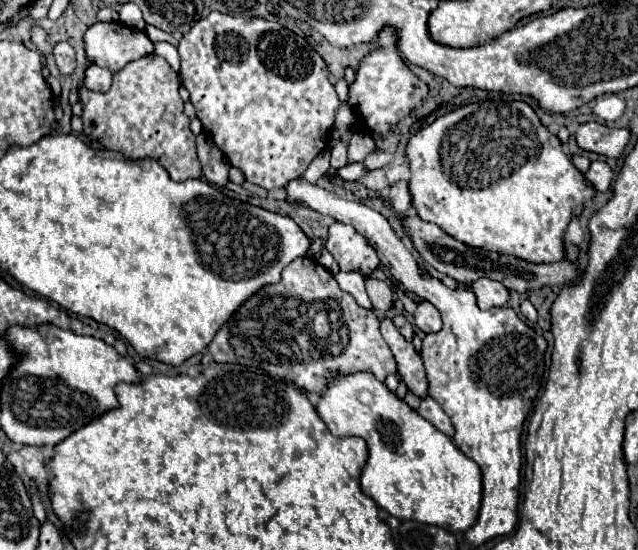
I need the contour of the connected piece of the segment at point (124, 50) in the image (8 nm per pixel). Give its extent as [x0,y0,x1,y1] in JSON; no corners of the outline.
[84,23,154,73]

